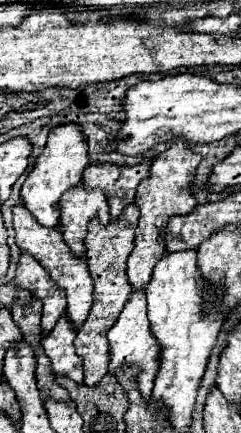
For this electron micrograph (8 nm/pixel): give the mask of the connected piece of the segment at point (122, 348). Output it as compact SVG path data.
M131 292L129 300L115 322L115 326L109 330L109 346L111 346L111 364L109 374L115 374L121 364L137 364L141 368L141 374L137 376L139 390L143 398L151 396L151 388L155 382L155 368L159 368L159 348L155 348L155 340L151 340L151 328L147 328L147 302L145 292Z

